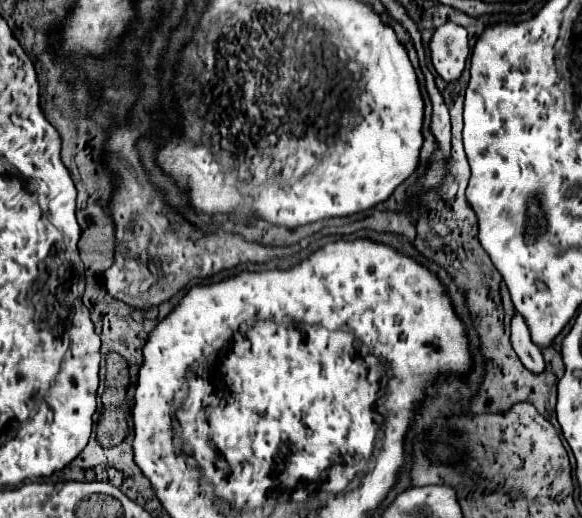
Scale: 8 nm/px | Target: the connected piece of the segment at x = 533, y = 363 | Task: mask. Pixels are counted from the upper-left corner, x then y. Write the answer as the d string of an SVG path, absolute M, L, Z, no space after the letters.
M515 312L513 320L511 320L511 344L513 344L515 354L519 356L519 360L523 362L523 366L527 370L531 370L535 374L543 372L545 364L543 364L541 348L537 348L537 344L533 344L525 318L519 312Z

